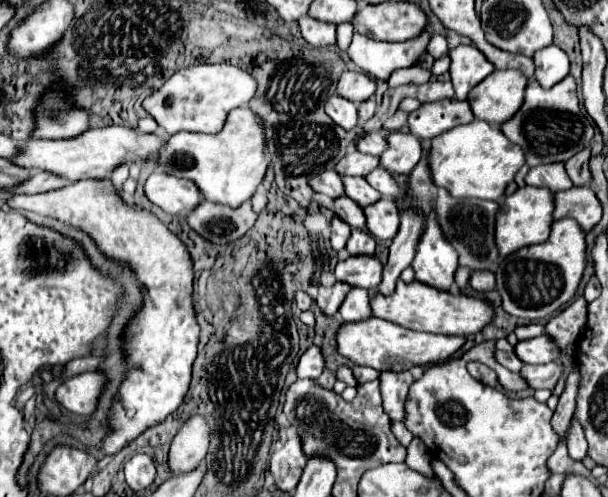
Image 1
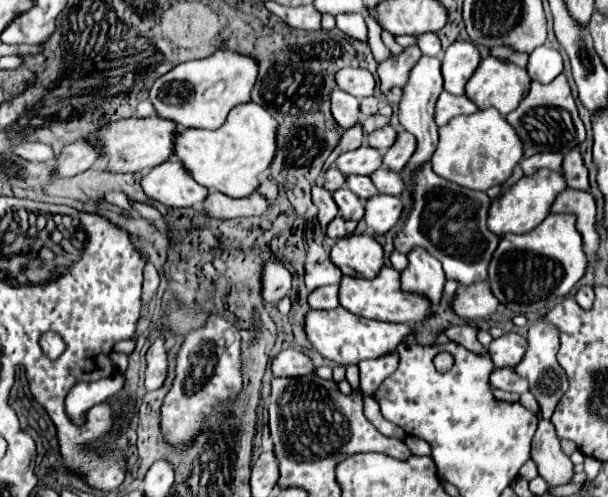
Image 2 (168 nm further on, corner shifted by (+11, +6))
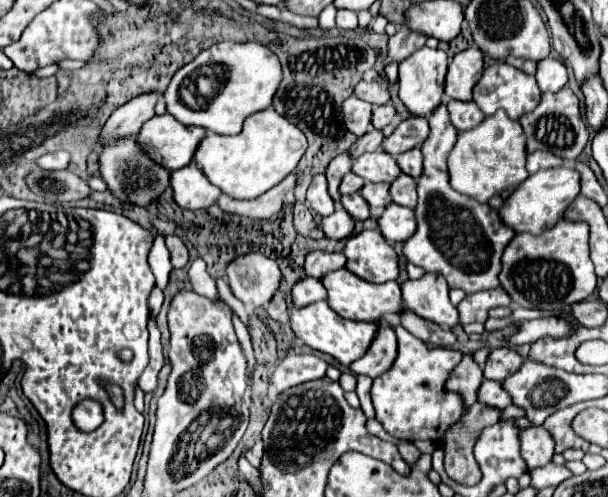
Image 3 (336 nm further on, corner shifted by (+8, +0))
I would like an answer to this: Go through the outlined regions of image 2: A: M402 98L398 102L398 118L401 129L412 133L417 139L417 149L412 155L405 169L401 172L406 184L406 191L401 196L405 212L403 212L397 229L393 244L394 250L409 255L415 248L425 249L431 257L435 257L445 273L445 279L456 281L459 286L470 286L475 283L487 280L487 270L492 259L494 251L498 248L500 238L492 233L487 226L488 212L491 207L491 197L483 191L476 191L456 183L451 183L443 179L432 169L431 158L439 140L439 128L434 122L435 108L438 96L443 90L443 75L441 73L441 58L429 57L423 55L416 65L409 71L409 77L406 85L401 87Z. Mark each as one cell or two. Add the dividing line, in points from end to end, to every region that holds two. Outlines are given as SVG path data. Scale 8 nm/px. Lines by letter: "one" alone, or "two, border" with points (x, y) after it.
A: two, border (430, 160), (420, 164), (410, 174), (410, 208), (400, 225)

